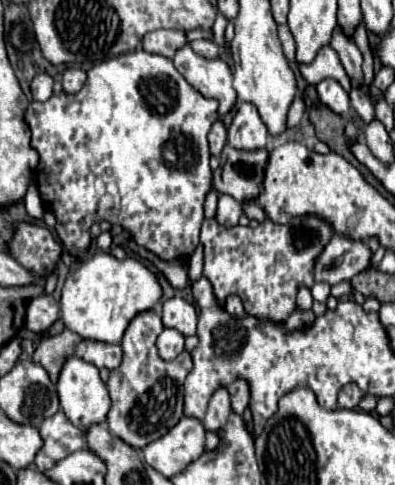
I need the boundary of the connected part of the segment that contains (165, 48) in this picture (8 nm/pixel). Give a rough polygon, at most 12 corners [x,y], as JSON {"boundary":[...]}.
{"boundary":[[154,30],[142,38],[142,48],[172,58],[186,44],[180,30]]}

